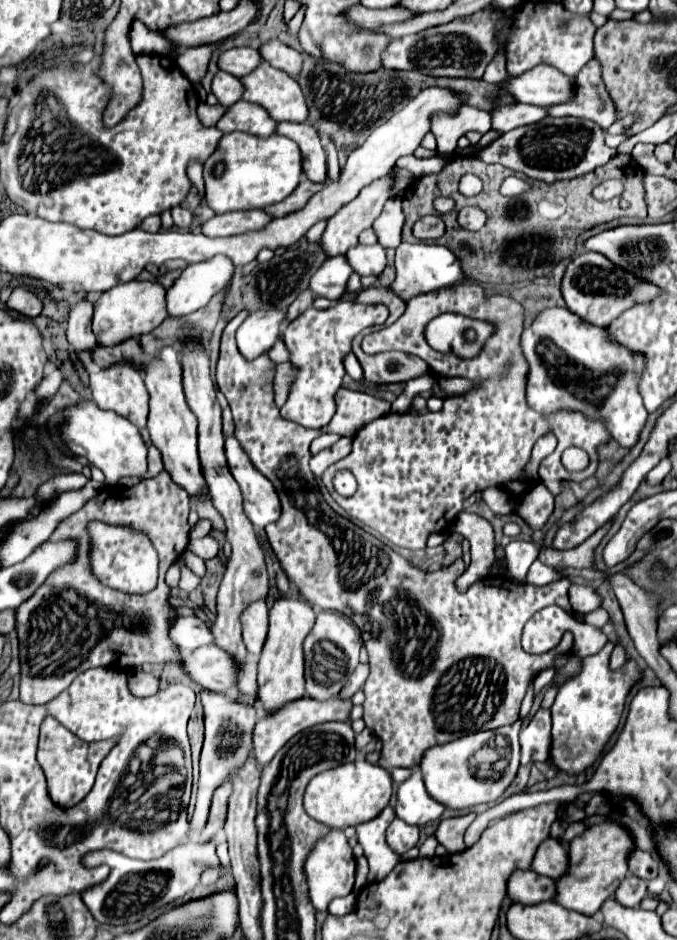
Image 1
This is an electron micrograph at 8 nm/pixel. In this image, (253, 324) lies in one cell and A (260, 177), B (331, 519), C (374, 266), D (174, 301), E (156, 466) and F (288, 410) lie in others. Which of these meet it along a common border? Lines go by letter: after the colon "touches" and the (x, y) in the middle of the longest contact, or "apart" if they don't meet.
A: apart
B: touches (237, 346)
C: apart
D: apart
E: apart
F: touches (281, 329)

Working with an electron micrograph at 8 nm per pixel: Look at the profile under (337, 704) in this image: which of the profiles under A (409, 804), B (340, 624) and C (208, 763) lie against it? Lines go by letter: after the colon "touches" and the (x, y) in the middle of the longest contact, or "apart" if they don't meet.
A: apart
B: touches (320, 699)
C: touches (251, 735)

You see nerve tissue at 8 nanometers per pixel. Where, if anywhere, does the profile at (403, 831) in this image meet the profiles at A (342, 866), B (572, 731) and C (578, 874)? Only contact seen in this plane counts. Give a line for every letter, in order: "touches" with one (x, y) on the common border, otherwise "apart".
A: apart
B: apart
C: apart

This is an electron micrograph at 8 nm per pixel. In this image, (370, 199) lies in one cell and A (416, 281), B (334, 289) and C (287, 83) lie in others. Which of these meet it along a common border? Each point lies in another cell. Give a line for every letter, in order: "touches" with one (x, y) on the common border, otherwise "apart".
A: apart
B: touches (335, 255)
C: apart

